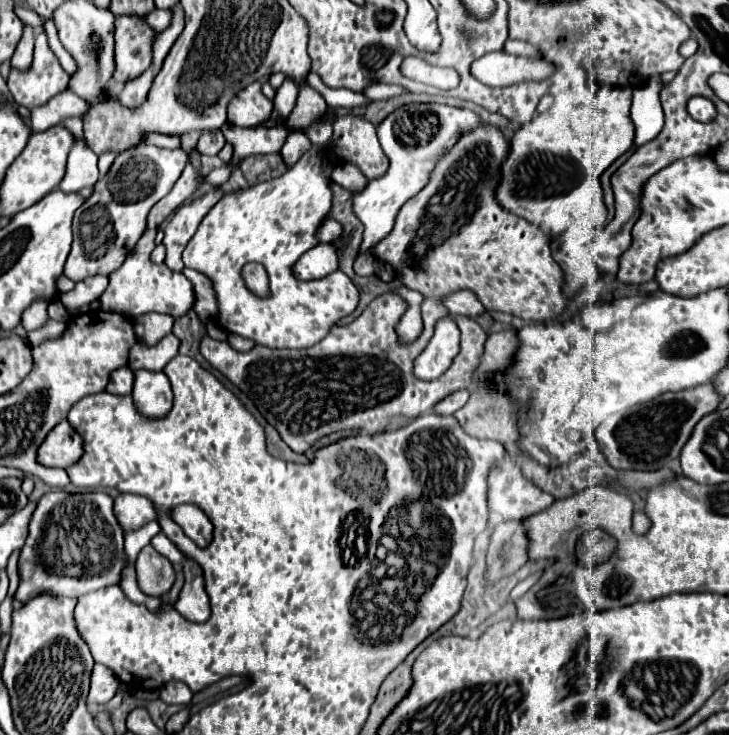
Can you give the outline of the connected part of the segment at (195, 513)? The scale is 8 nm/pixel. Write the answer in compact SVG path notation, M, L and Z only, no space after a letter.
M181 504L172 513L174 521L182 527L184 533L198 545L210 545L212 541L212 523L194 504Z

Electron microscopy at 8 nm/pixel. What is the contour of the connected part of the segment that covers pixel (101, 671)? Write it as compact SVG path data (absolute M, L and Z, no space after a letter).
M96 665L92 671L92 683L90 683L90 693L88 693L88 705L104 705L108 703L118 691L118 677L114 675L112 669L104 665Z

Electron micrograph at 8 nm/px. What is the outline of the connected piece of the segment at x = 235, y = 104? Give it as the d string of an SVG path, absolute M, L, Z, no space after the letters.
M262 81L252 83L232 97L228 105L228 123L236 127L256 127L262 123L263 115L272 111L272 101L260 91Z

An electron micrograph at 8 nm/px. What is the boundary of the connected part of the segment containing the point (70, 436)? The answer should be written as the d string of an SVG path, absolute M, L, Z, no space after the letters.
M68 421L58 423L38 447L38 463L44 467L70 467L82 457L82 439Z

